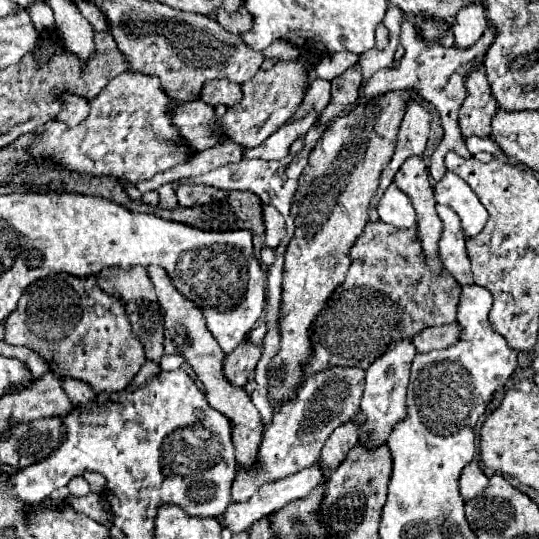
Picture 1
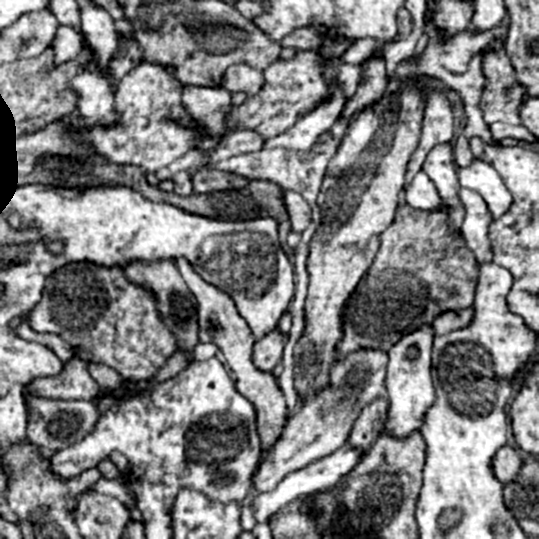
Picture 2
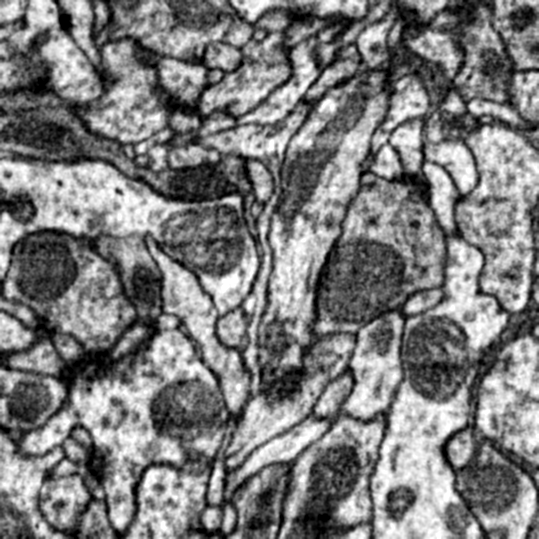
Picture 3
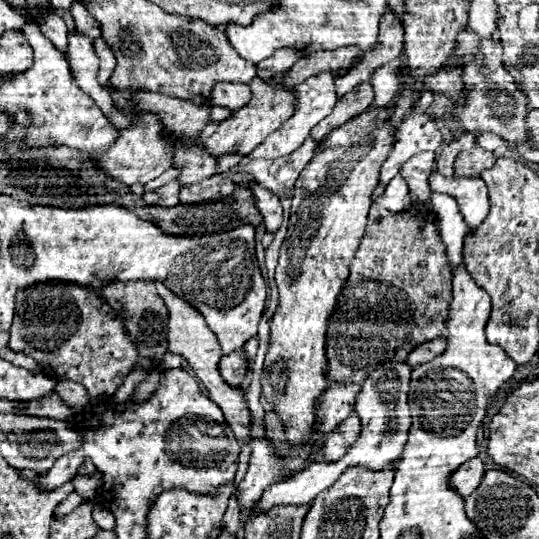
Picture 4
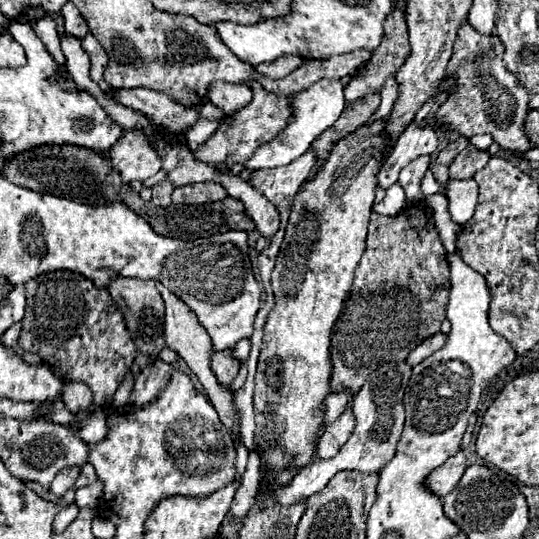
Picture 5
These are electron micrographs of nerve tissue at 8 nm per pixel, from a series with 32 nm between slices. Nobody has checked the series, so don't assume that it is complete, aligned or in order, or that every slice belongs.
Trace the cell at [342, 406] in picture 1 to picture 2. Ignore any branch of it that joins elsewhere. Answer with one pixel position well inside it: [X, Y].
[322, 426]

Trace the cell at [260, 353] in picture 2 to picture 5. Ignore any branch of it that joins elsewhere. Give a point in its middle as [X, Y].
[225, 365]

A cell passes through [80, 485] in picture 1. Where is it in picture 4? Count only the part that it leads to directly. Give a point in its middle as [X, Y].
[88, 487]

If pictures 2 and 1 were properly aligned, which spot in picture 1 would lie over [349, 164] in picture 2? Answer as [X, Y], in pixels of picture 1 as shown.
[320, 175]

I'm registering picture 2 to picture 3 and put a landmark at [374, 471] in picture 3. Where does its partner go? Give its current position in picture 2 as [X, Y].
[419, 496]

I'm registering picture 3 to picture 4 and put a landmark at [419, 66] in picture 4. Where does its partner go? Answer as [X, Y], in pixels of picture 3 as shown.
[409, 29]

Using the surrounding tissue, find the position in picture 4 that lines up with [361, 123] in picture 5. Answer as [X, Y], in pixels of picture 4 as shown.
[357, 116]

